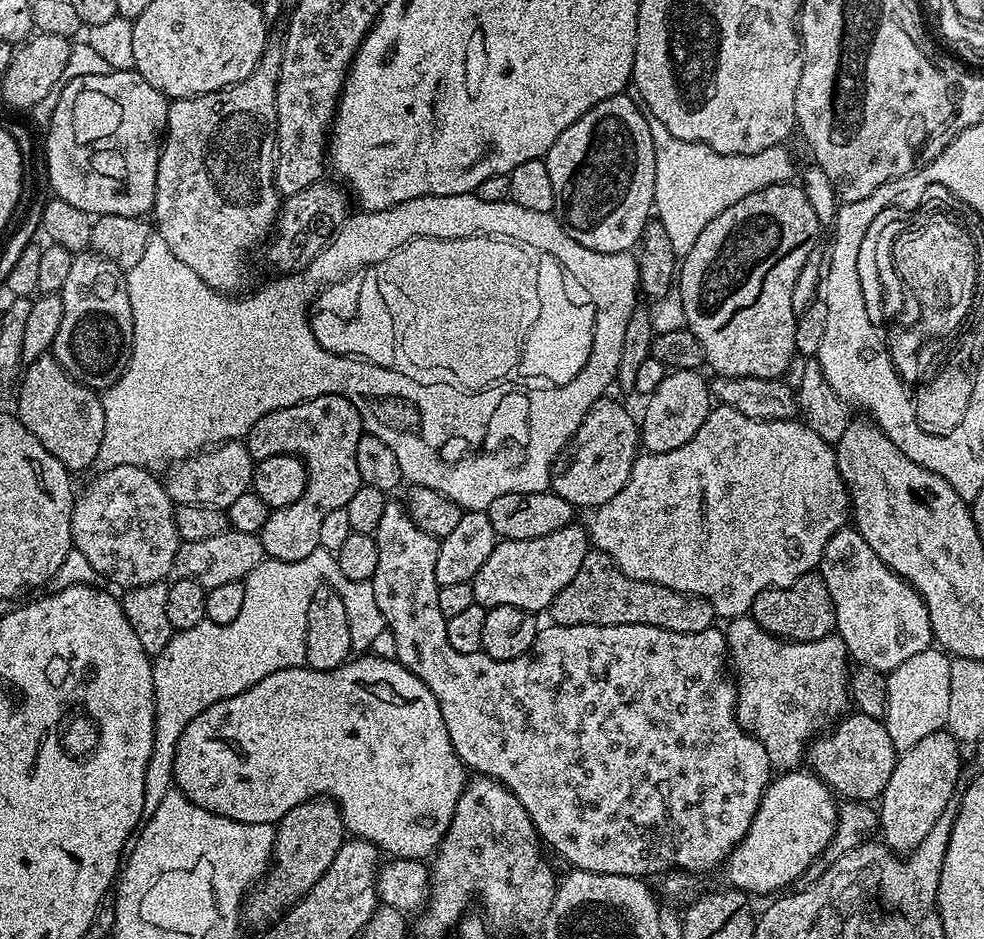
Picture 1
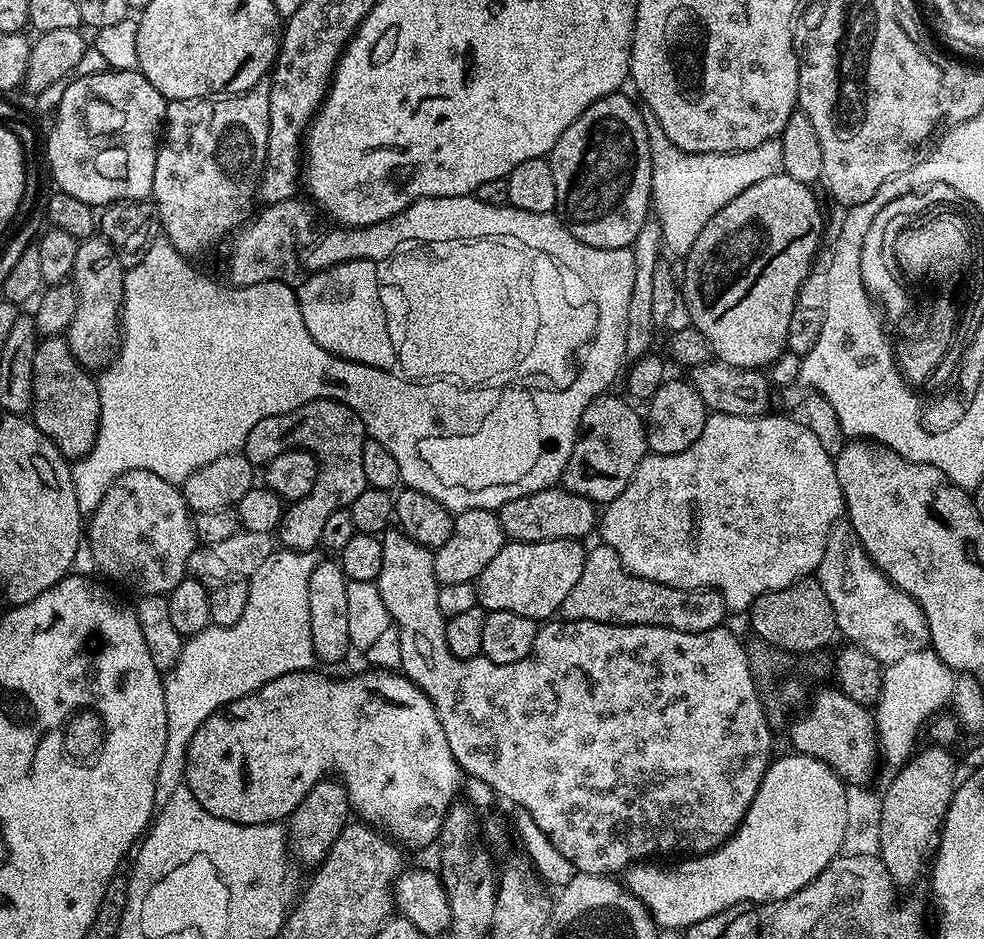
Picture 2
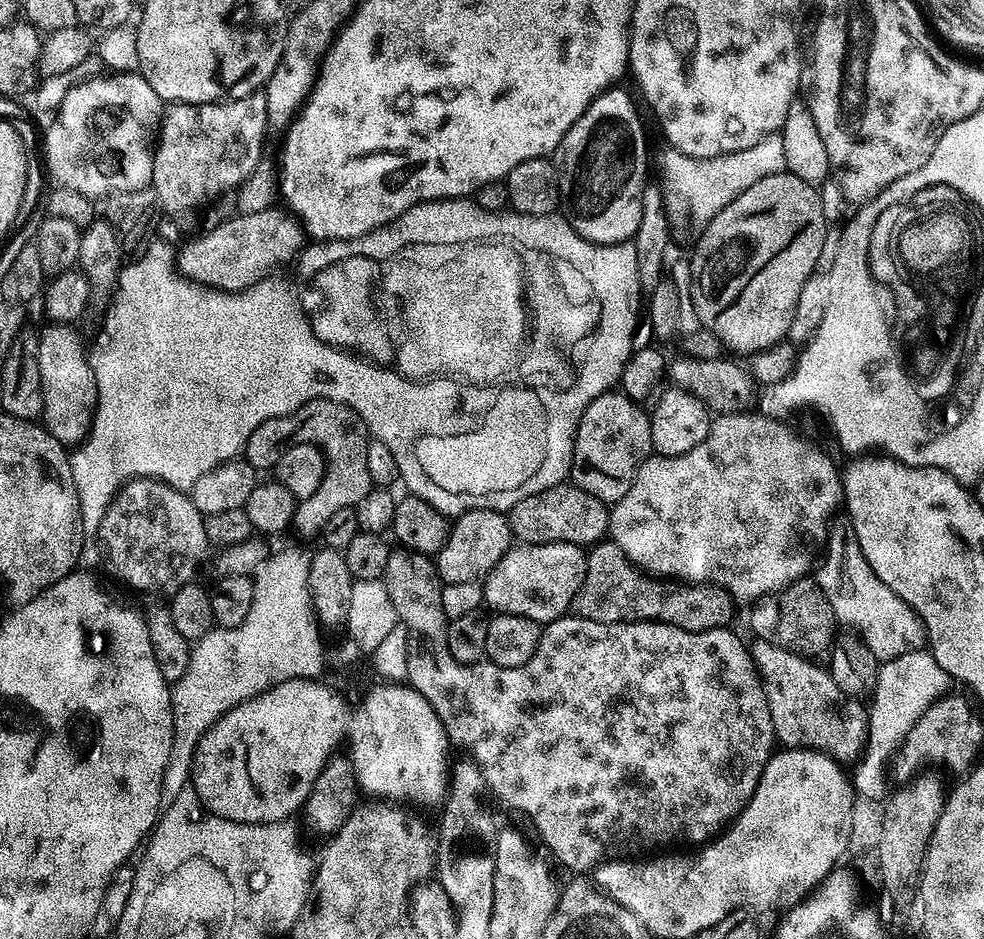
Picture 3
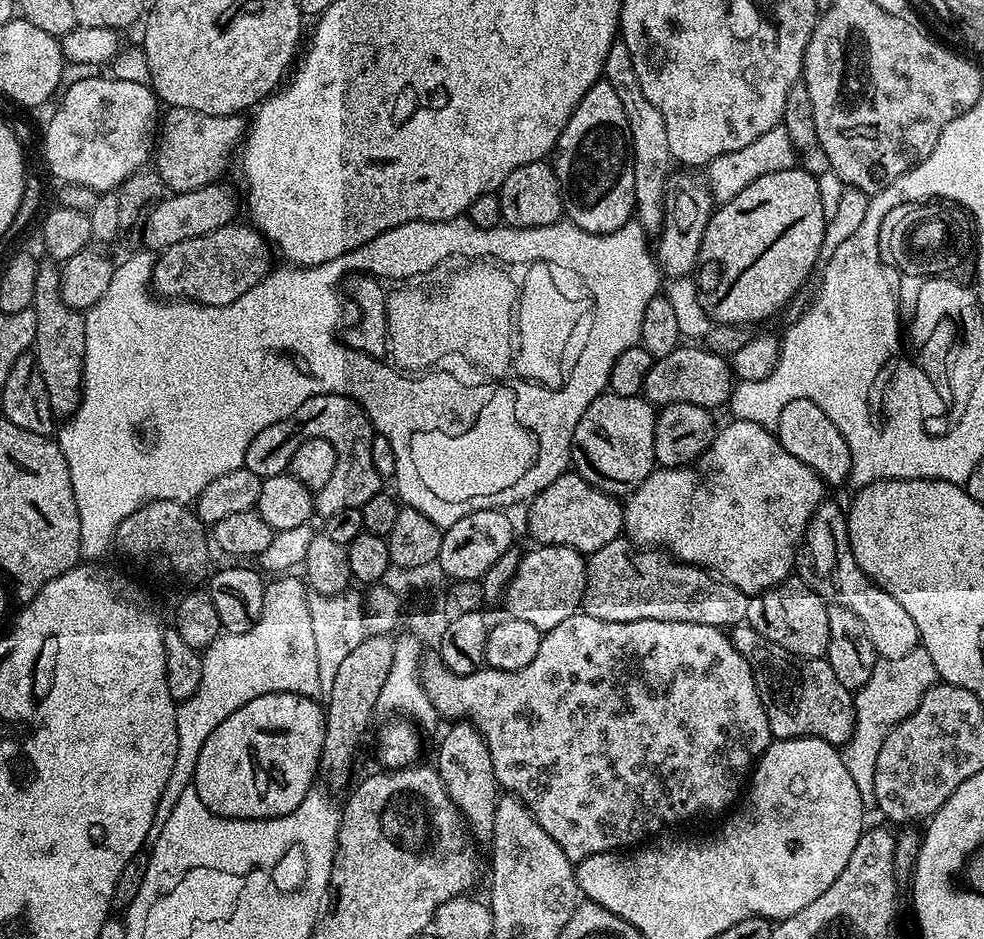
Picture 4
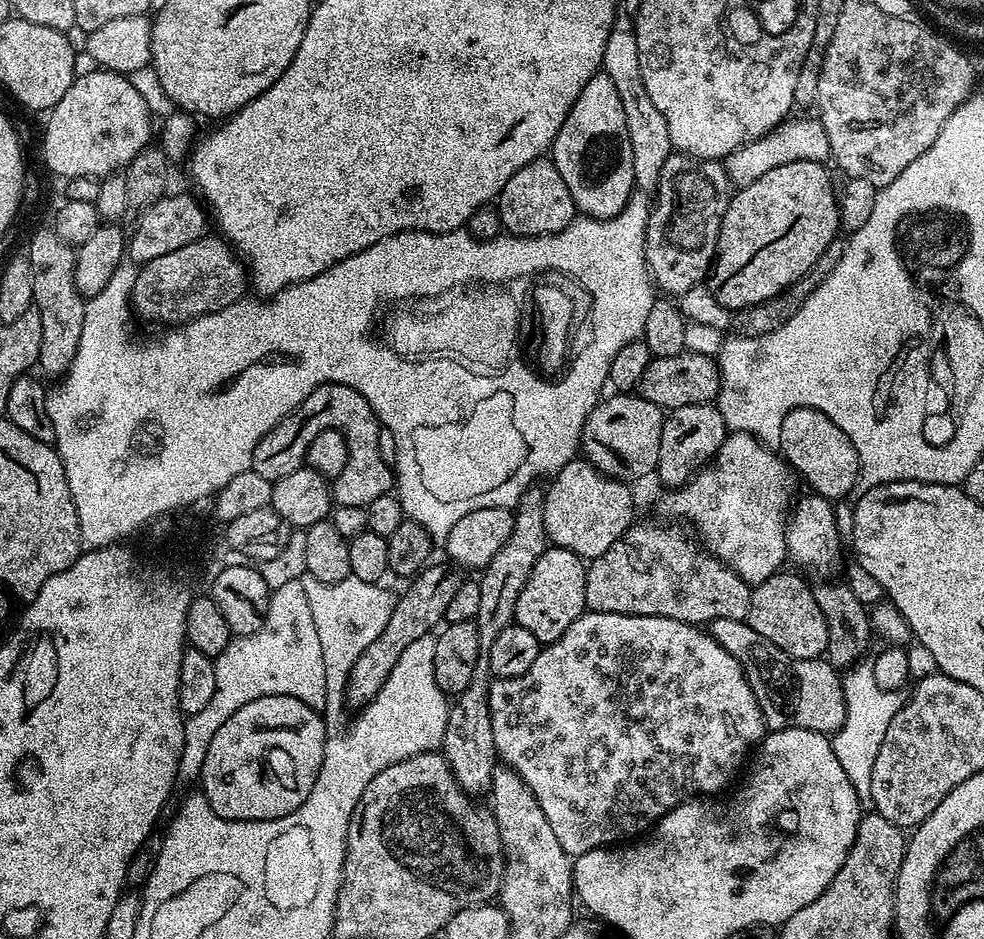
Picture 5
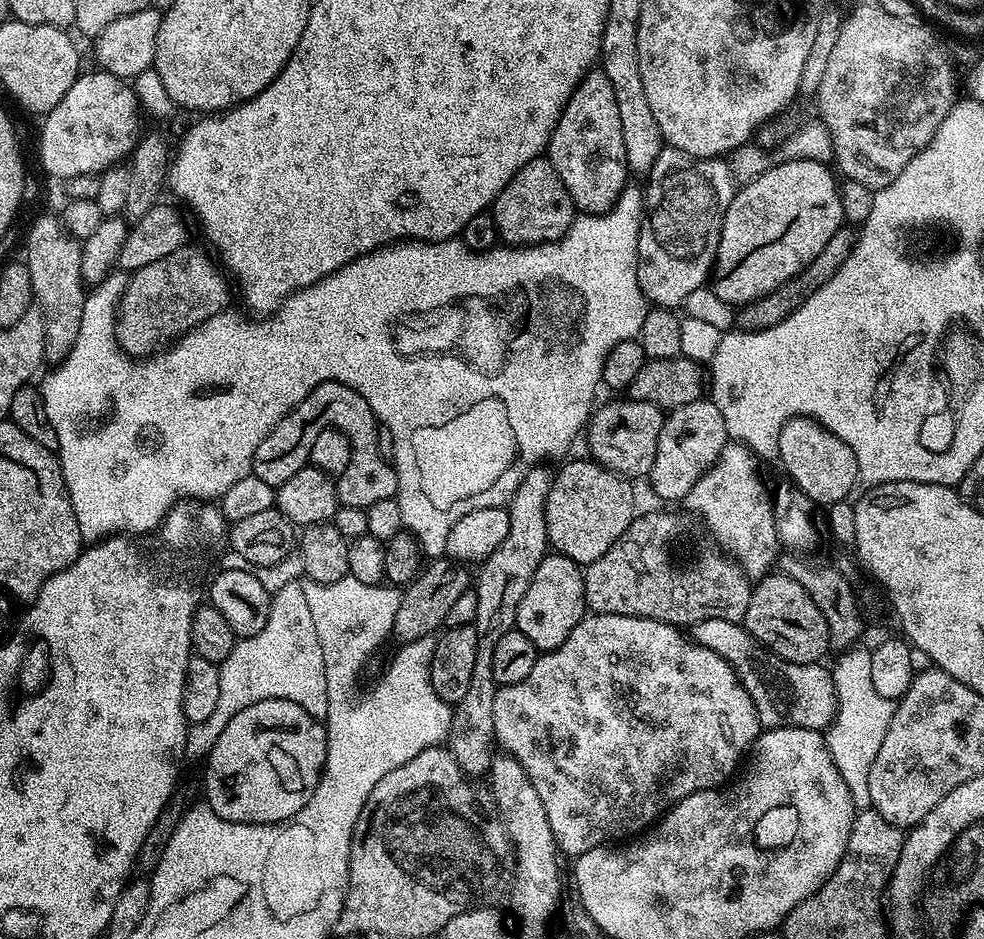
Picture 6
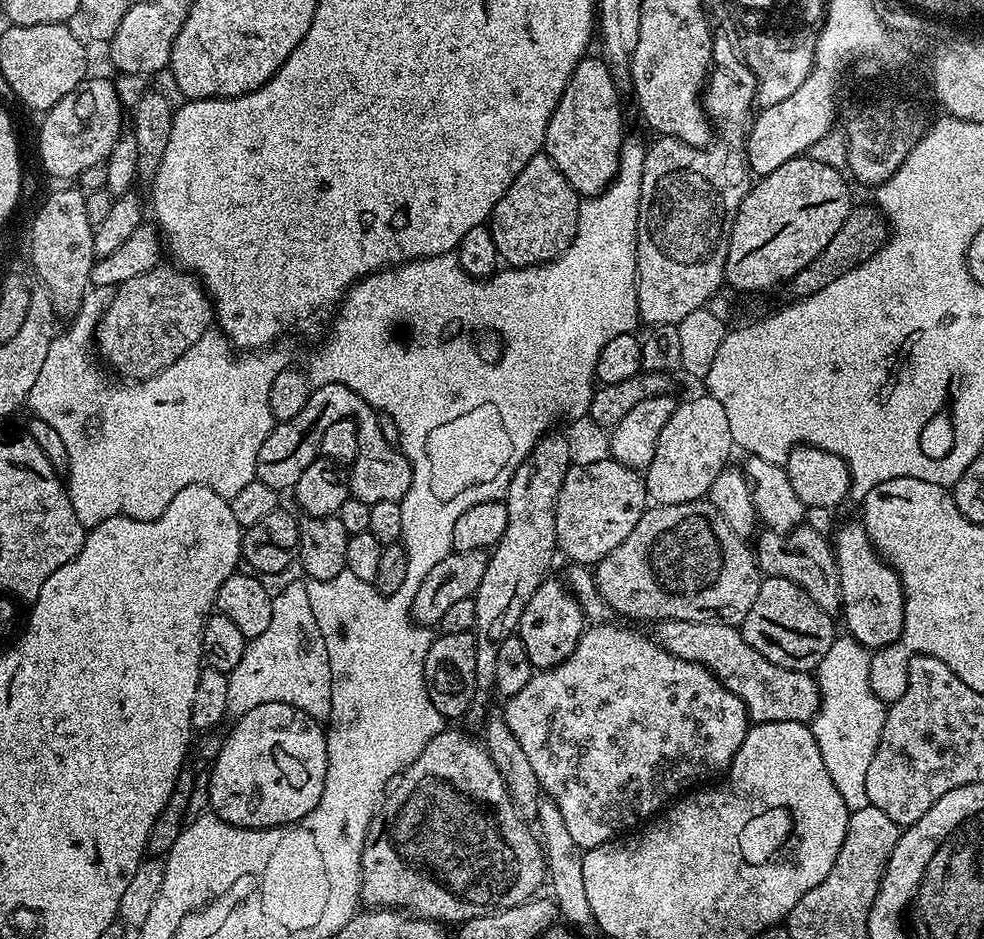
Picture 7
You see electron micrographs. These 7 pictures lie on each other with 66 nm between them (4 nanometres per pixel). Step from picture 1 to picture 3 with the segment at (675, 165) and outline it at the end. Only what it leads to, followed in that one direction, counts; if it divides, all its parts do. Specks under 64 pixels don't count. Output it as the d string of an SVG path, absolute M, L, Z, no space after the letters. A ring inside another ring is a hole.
M771 132L762 142L754 142L746 150L734 150L734 154L722 154L718 158L690 158L675 150L668 150L664 156L664 180L662 191L664 205L668 207L669 217L684 220L688 212L692 215L692 224L696 230L703 230L708 223L738 194L746 194L754 182L762 182L762 178L770 178L774 174L785 171L785 147L782 146L780 132Z

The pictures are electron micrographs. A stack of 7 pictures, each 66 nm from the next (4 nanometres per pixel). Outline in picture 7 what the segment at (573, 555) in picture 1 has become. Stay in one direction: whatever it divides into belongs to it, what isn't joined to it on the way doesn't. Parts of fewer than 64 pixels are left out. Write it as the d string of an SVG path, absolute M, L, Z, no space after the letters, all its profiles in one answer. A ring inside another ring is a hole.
M545 578L538 590L534 590L530 602L526 602L526 610L522 610L518 629L520 641L526 646L526 654L530 654L530 662L536 670L556 668L566 662L570 654L574 654L586 627L584 611L580 609L572 589L563 579L552 579Z

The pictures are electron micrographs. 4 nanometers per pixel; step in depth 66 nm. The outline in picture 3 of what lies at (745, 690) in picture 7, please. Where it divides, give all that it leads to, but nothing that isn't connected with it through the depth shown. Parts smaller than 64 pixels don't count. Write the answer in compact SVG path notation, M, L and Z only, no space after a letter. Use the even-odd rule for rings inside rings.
M759 638L751 642L752 661L756 663L756 671L760 673L760 680L764 684L766 702L770 706L770 722L774 722L777 741L784 748L813 748L815 752L827 752L837 762L855 761L861 755L868 737L868 713L865 705L857 697L838 690L831 671L824 666L819 668L815 659L776 648Z

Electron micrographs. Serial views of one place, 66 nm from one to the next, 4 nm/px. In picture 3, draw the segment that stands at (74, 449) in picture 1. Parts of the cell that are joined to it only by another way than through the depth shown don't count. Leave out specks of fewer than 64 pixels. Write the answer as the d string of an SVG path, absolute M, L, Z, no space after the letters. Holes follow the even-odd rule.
M48 322L44 329L38 332L38 374L42 374L42 417L43 427L54 437L61 440L66 446L77 443L87 433L92 413L96 411L96 379L89 353L86 351L86 340L75 332L72 324Z

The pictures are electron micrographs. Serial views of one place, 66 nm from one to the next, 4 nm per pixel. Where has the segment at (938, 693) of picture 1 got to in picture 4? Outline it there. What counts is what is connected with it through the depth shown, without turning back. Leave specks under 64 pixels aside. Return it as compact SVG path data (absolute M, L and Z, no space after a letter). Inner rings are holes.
M924 648L910 650L910 654L902 654L897 660L877 659L870 682L859 688L855 693L856 725L854 734L843 745L842 755L846 768L858 786L865 809L876 808L874 794L874 762L878 762L878 750L882 750L882 742L886 742L886 734L898 726L914 710L918 710L918 702L937 683L938 677L934 662Z

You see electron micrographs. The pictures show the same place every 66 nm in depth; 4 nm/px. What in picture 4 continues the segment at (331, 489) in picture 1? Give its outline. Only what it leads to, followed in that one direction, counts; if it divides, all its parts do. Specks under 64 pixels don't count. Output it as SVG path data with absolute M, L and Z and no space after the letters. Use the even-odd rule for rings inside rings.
M342 394L315 396L302 402L302 406L294 410L294 414L274 422L274 426L266 426L266 430L258 430L258 434L254 434L249 448L246 449L246 461L284 462L294 454L294 450L298 450L298 446L302 446L302 442L310 438L326 438L326 442L334 446L338 460L360 460L360 480L372 480L372 493L378 494L382 491L382 477L374 468L374 457L370 454L373 435L373 426L368 421L363 406L357 400L351 400Z

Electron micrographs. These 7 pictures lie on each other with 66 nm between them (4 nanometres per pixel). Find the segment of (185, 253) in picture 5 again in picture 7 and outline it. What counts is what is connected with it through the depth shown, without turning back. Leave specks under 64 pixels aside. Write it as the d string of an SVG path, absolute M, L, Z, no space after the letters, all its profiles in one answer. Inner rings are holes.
M157 266L151 268L146 274L138 274L138 278L130 278L130 282L122 282L121 284L116 285L112 293L110 306L106 310L106 314L103 318L100 319L100 325L96 328L94 344L98 349L99 355L102 357L103 363L107 365L109 369L117 368L117 370L121 372L119 375L128 382L145 380L154 374L158 374L162 370L166 370L166 366L170 366L175 360L182 358L182 354L186 354L186 350L190 350L190 346L194 346L194 342L198 342L198 338L202 338L202 334L209 331L210 325L214 320L214 305L204 285L200 283L199 279L197 279L193 273L179 266L171 266L172 268L164 267L165 266Z

